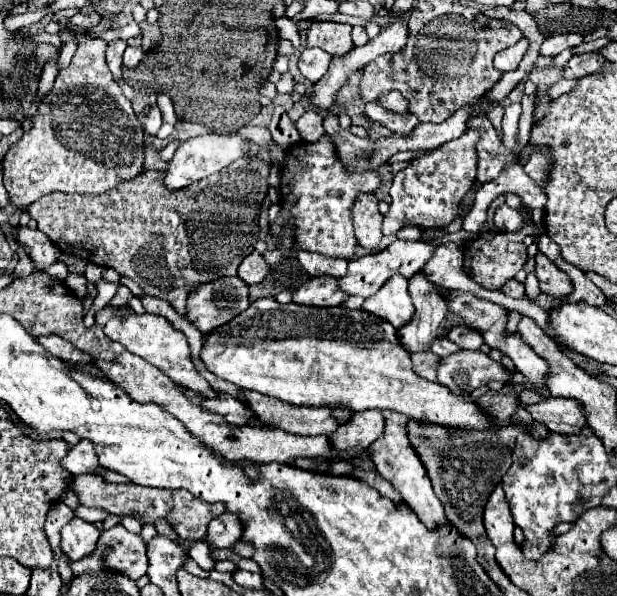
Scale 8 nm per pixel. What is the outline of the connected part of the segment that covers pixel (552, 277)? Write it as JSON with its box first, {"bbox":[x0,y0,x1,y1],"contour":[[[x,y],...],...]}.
{"bbox":[535,253,573,297],"contour":[[[539,253],[535,261],[537,261],[535,275],[539,279],[541,293],[551,295],[551,297],[567,297],[573,291],[573,283],[567,277],[567,273],[557,269],[555,263],[551,263],[543,253]]]}

